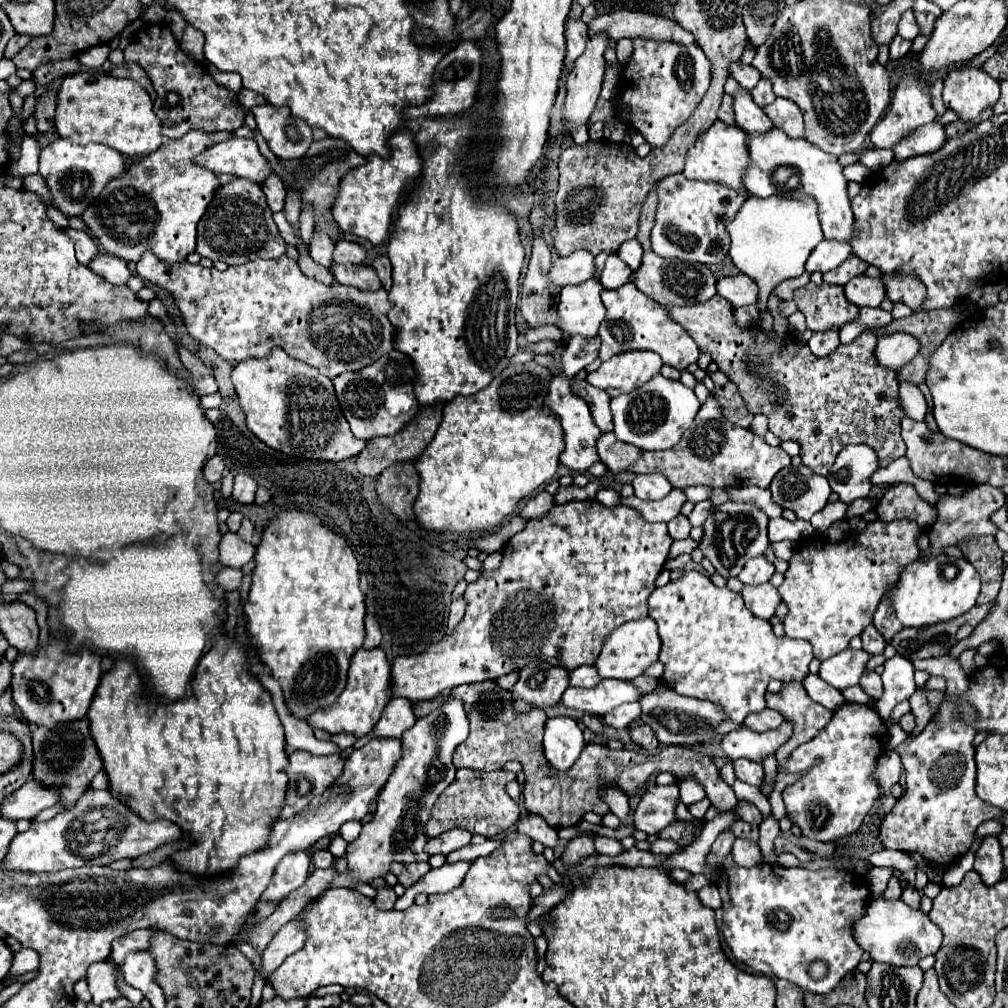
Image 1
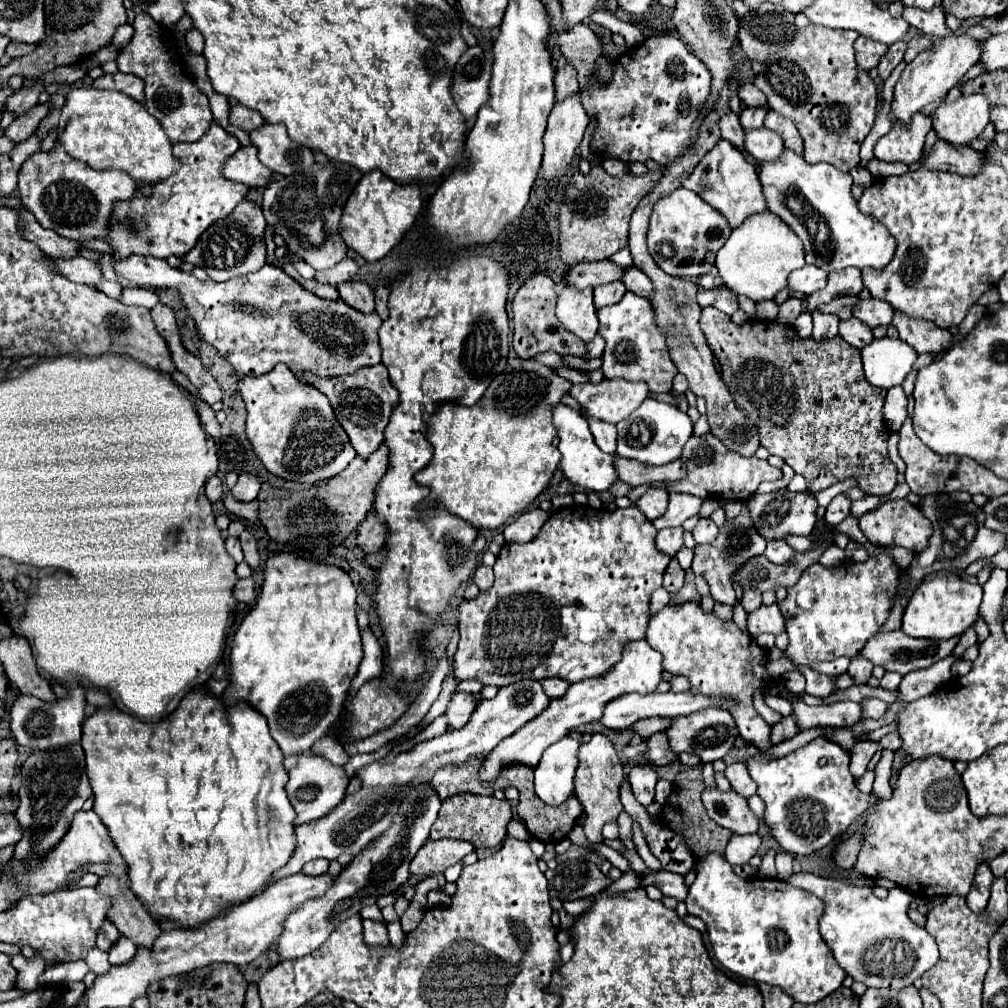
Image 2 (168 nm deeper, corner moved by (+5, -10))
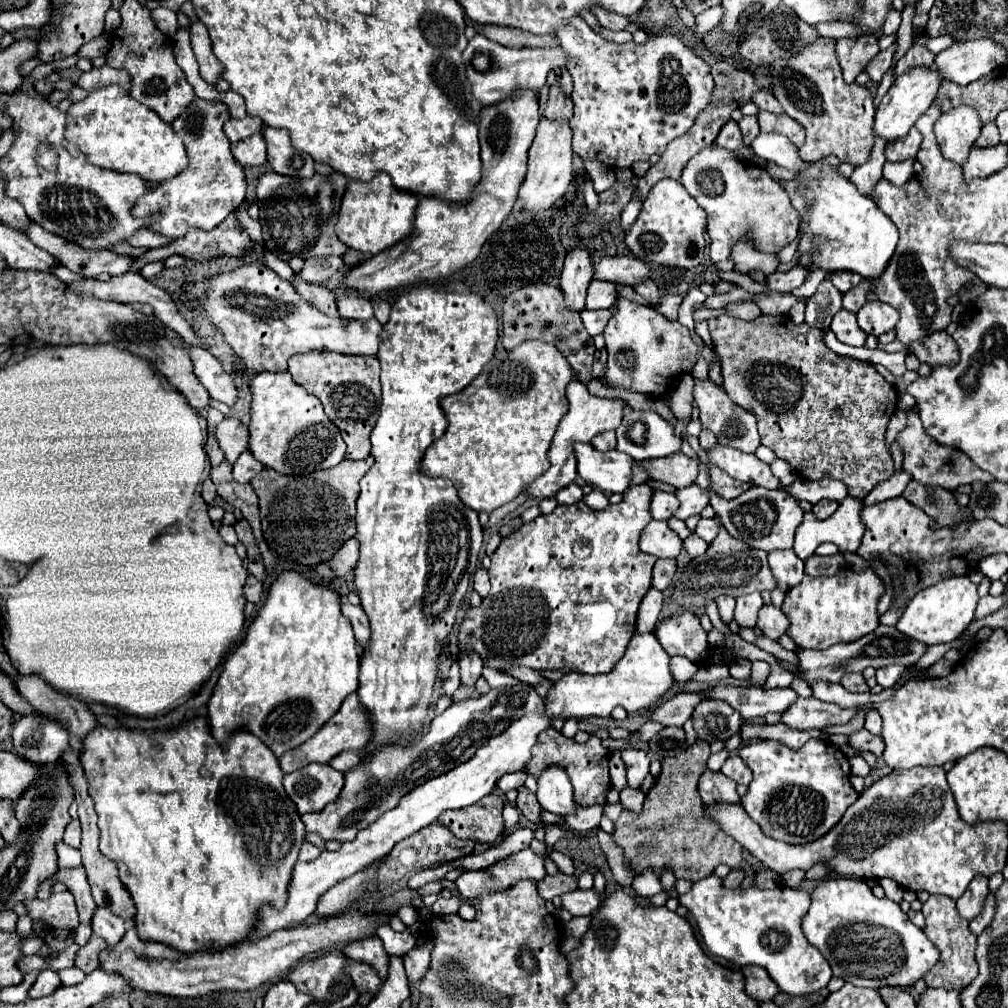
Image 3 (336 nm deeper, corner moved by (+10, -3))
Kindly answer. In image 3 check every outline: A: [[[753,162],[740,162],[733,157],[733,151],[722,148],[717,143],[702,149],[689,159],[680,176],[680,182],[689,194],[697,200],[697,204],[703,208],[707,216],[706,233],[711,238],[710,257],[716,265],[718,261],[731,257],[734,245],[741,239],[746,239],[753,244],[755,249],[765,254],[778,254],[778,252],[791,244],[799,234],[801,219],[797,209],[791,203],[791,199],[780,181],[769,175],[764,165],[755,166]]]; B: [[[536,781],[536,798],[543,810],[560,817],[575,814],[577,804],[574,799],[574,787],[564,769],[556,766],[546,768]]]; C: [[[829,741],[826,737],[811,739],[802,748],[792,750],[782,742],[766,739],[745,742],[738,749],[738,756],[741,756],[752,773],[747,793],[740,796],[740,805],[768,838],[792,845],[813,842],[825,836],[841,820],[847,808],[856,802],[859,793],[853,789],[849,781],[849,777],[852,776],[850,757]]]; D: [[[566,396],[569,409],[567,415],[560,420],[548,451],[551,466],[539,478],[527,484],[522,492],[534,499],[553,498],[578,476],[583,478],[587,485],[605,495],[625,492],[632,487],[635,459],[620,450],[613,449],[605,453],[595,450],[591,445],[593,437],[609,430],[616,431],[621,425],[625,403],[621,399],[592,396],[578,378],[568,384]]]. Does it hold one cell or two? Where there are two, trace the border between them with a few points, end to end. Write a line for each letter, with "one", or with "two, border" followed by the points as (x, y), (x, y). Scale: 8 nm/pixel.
A: one
B: one
C: one
D: two, border (590, 443), (577, 442), (573, 447), (578, 475)

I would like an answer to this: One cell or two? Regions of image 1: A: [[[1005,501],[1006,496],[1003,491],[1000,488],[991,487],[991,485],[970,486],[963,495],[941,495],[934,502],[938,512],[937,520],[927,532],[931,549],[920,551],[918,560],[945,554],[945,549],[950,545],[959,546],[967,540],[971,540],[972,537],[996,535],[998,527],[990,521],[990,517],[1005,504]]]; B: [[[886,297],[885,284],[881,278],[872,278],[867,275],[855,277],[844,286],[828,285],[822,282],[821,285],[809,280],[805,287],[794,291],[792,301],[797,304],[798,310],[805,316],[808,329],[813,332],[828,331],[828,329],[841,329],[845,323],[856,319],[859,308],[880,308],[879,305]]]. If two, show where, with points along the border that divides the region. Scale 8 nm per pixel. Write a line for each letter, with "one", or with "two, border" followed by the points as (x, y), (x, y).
A: one
B: two, border (843, 286), (844, 296), (858, 308)

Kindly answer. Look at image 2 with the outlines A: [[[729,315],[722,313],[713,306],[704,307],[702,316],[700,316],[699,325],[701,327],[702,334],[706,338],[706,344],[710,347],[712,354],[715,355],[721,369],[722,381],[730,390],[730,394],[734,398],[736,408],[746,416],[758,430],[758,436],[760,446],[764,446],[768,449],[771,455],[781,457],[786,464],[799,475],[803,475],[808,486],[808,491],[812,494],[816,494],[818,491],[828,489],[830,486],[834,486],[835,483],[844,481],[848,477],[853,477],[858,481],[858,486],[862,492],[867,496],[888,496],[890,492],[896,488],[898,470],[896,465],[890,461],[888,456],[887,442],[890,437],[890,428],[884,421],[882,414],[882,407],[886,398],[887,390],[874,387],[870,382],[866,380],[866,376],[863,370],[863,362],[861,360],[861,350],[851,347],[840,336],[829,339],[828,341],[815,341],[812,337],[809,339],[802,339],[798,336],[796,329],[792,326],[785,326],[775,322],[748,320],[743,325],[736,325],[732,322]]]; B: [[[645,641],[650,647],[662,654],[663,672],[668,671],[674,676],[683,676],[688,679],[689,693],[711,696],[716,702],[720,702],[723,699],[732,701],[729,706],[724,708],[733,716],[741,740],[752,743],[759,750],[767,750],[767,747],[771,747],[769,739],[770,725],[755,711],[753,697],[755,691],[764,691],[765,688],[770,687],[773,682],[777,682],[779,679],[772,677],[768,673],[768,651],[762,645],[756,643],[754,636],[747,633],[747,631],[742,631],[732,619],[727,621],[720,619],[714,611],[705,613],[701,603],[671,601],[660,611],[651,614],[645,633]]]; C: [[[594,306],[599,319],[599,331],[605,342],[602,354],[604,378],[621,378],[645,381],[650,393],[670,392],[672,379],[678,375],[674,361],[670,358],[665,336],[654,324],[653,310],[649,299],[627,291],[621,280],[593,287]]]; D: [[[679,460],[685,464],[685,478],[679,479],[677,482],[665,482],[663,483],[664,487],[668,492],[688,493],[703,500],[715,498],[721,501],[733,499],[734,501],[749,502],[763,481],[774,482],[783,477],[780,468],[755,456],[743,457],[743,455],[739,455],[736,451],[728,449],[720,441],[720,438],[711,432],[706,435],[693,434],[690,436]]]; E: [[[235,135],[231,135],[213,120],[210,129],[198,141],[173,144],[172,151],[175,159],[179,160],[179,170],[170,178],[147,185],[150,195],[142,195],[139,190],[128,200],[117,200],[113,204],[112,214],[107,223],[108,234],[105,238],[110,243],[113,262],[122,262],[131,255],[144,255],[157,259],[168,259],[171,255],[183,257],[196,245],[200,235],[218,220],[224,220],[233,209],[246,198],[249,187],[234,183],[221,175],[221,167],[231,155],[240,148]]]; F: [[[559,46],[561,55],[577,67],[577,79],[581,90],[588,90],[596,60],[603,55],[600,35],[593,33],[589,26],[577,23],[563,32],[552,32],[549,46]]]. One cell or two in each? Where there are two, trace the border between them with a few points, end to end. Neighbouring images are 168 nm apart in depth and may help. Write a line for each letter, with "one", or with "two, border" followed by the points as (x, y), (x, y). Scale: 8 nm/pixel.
A: one
B: one
C: two, border (627, 292), (616, 302), (601, 306), (597, 310)
D: one
E: one
F: one

